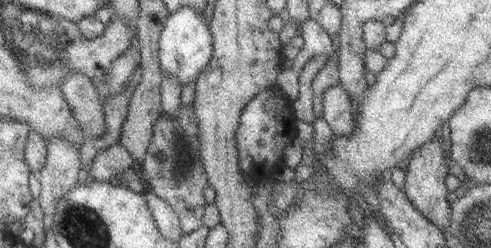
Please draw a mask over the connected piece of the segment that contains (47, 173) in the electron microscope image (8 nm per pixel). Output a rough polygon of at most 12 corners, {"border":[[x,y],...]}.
{"border":[[47,139],[37,173],[45,231],[81,175],[81,145]]}

